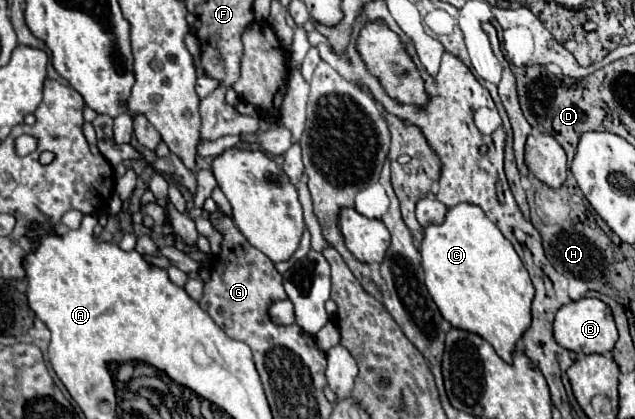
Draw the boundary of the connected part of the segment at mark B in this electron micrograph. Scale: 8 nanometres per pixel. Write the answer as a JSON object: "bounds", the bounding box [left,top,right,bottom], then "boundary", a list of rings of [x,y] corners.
{"bounds":[554,297,618,353],"boundary":[[[584,297],[562,305],[554,319],[554,339],[558,345],[574,351],[574,353],[608,353],[614,349],[618,341],[618,329],[612,317],[610,307],[594,297]]]}

